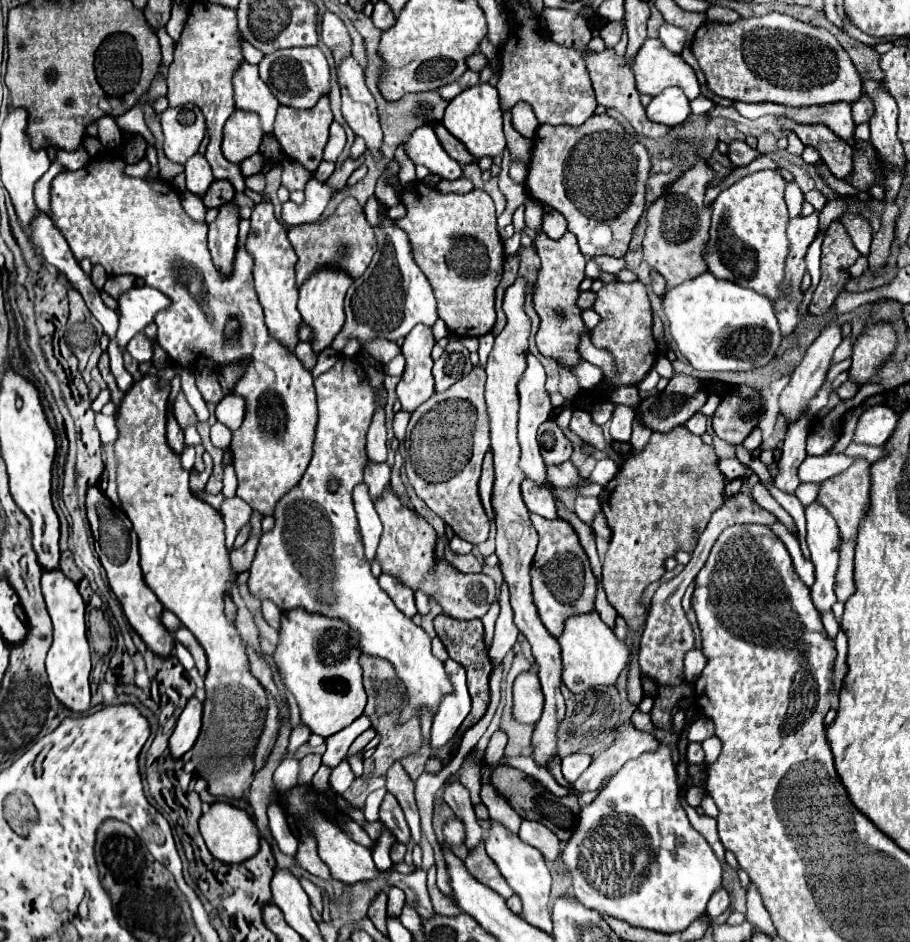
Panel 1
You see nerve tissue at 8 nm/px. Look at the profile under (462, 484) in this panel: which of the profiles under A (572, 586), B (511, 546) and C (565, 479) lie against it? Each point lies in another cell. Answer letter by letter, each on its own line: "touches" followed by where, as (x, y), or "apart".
A: apart
B: touches (485, 408)
C: apart

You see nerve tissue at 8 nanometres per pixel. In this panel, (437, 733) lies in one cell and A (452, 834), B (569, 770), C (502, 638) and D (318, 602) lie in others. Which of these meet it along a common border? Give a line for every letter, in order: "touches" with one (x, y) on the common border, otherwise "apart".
A: apart
B: apart
C: apart
D: touches (451, 684)

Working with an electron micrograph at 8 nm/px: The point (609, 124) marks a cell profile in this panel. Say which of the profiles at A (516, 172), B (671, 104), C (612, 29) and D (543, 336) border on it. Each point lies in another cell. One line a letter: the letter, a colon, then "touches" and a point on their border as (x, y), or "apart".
A: touches (525, 177)
B: apart
C: apart
D: touches (577, 243)

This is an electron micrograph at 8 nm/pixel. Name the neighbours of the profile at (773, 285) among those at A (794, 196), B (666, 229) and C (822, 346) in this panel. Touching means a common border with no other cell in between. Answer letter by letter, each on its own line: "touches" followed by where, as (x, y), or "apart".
A: touches (785, 202)
B: touches (707, 239)
C: apart

